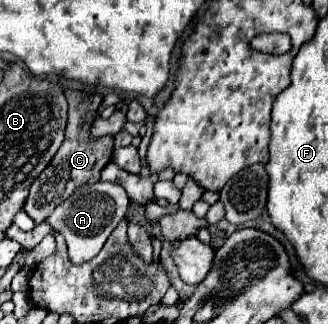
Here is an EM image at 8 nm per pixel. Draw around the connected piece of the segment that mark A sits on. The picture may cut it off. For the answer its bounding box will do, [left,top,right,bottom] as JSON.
[46,182,130,264]

